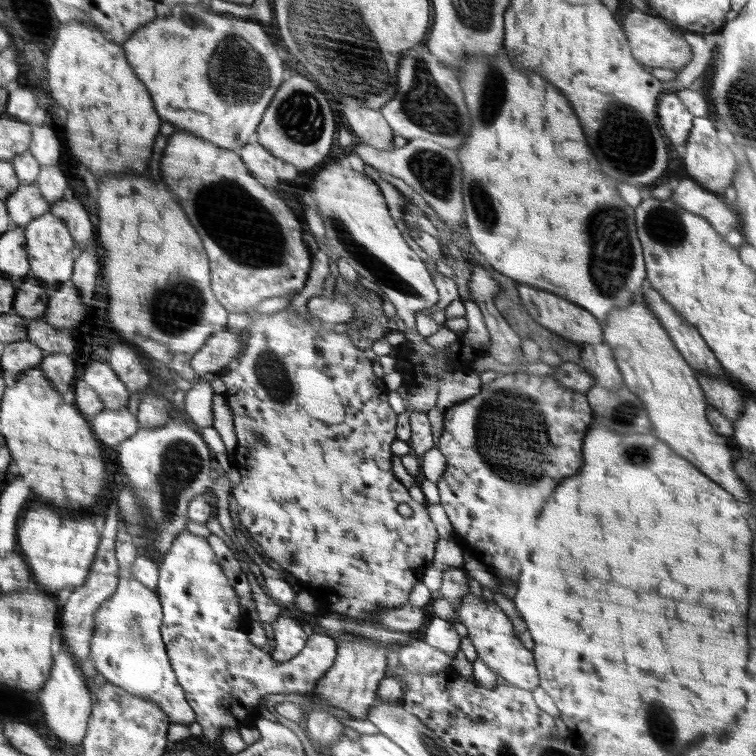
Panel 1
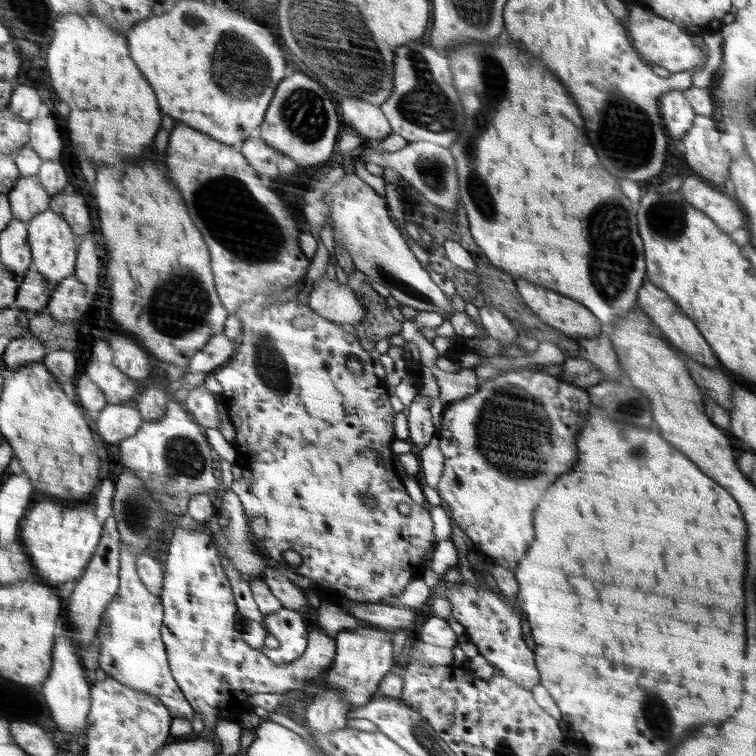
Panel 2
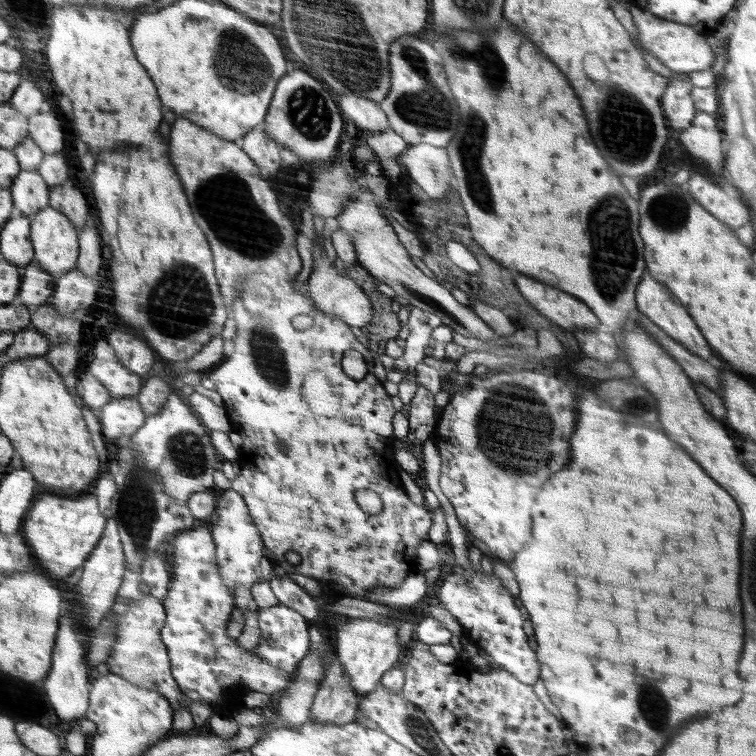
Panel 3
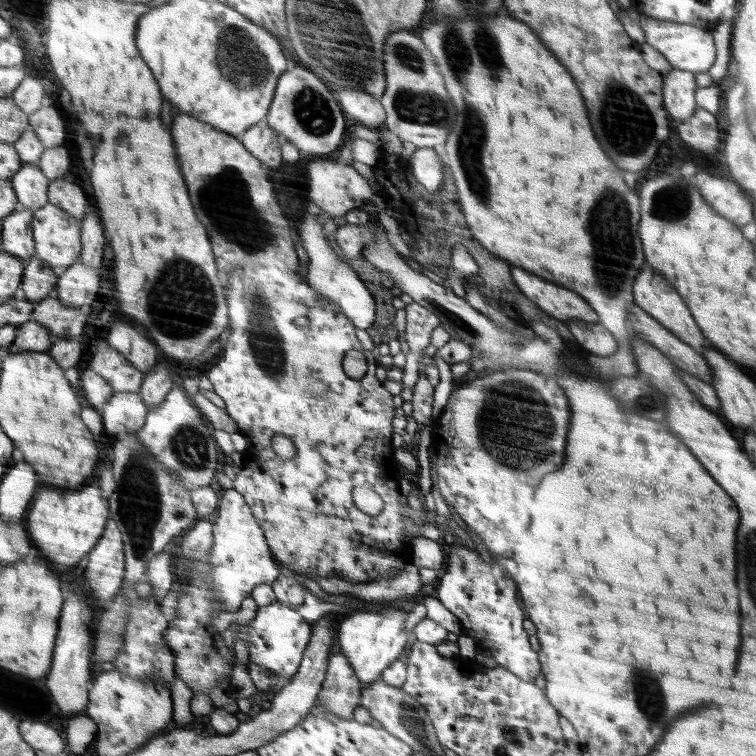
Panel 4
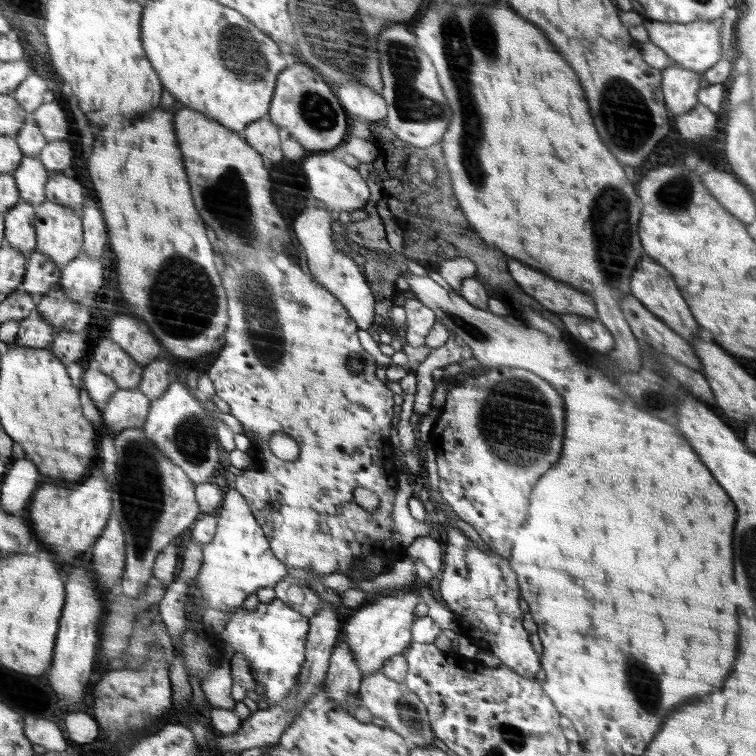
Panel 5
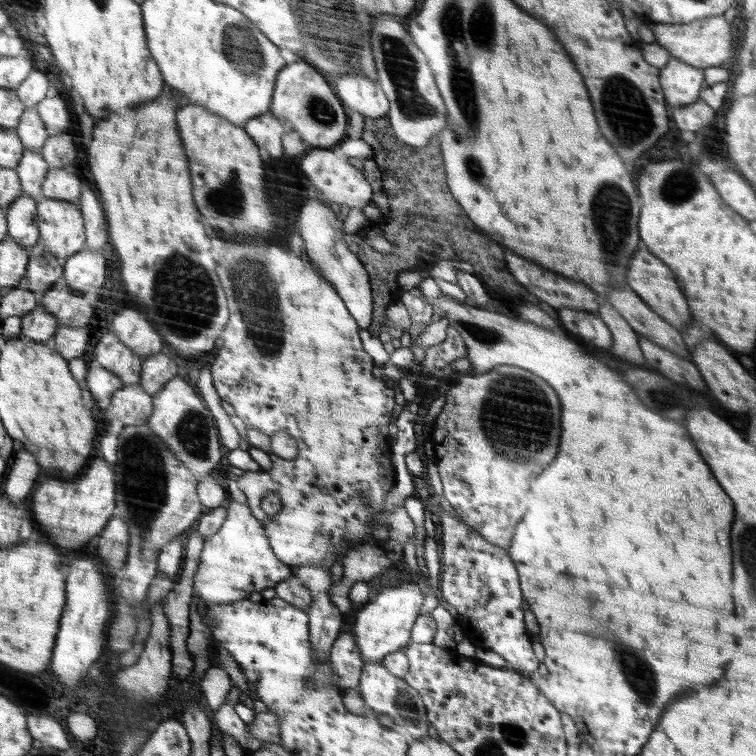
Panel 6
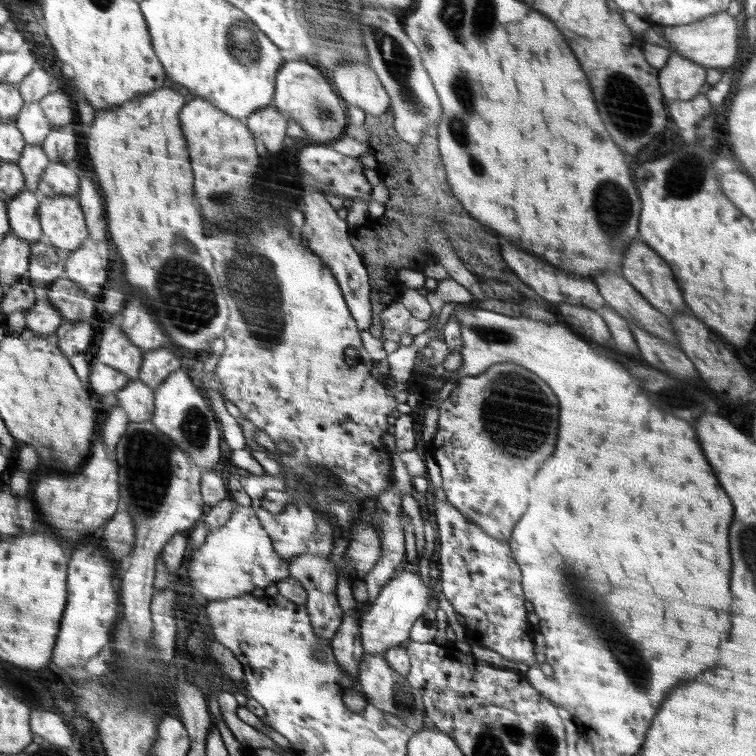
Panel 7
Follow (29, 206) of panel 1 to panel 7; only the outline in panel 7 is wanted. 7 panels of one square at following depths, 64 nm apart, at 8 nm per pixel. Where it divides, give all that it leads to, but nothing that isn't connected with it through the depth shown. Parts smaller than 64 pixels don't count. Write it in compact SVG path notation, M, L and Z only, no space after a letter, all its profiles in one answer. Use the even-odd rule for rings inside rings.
M29 144L18 164L20 164L24 175L26 175L26 187L34 193L40 193L42 177L48 171L48 167L52 165L43 145Z

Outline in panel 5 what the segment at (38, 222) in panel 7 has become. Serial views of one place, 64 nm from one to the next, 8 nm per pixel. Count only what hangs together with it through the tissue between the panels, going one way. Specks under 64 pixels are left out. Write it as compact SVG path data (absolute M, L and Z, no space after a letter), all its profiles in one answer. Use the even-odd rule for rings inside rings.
M22 200L7 214L6 241L31 259L38 249L38 240L37 207Z

